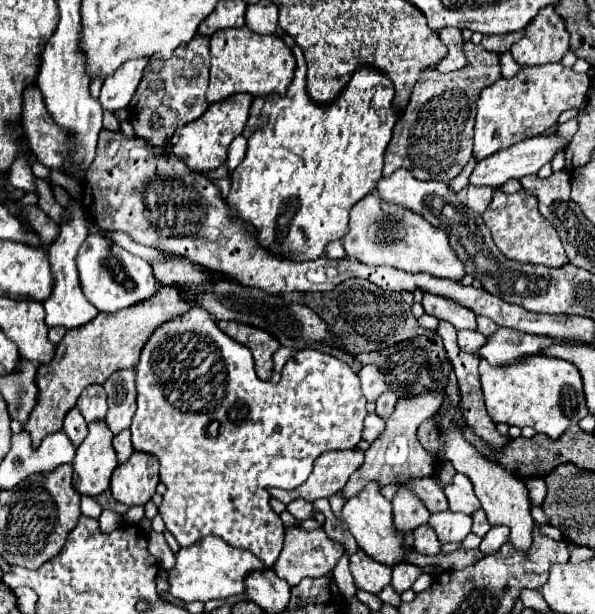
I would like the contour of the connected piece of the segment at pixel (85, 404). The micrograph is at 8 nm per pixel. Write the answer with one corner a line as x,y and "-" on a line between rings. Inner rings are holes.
94,384
94,386
88,386
82,392
82,396
78,398
76,408
82,412
82,416
84,416
86,422
96,422
96,420
102,420
106,416
106,410
108,410
106,398
108,396
106,396
104,388

